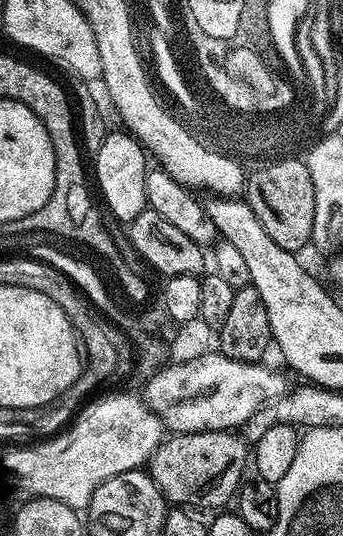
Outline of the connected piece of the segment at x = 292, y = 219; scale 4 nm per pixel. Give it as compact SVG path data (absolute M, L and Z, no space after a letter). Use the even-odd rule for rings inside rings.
M281 161L272 166L272 171L263 172L260 176L247 177L246 202L254 213L254 217L270 233L270 237L282 249L293 253L300 253L304 246L312 243L314 229L314 181L310 177L305 165L299 161Z

